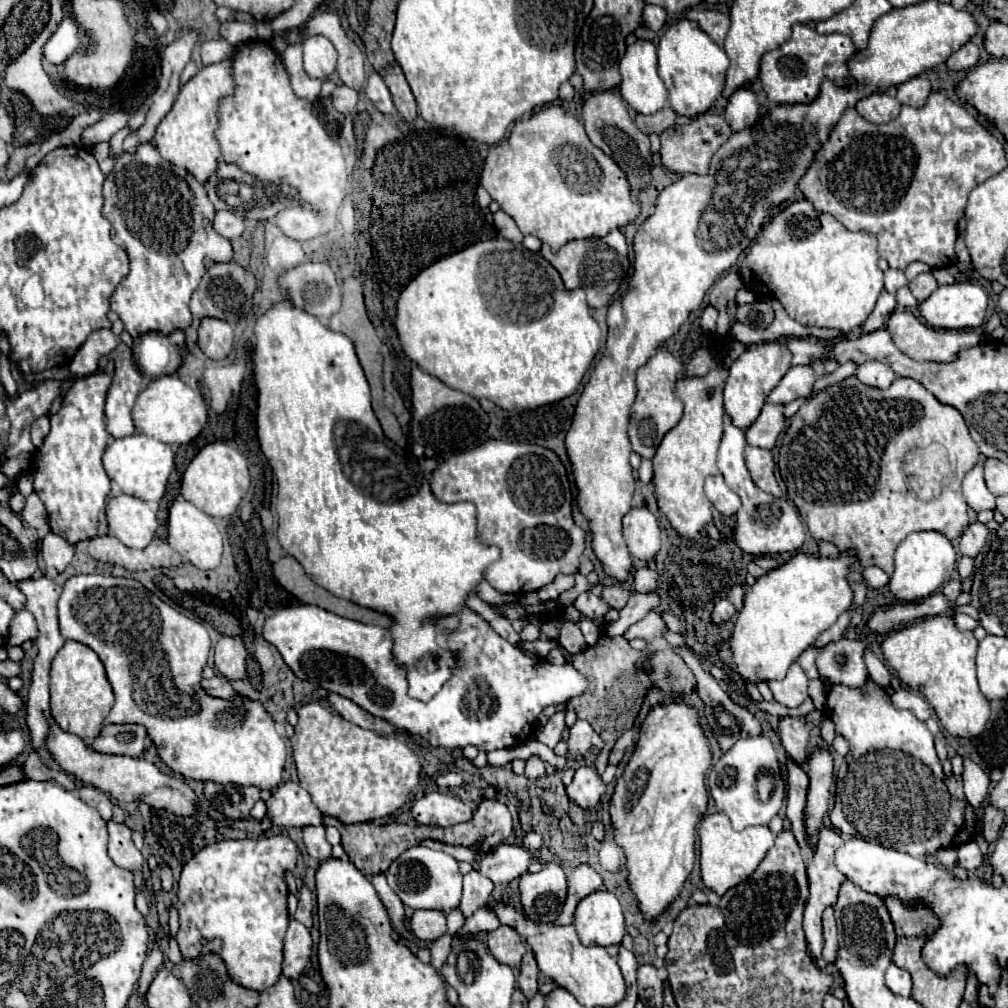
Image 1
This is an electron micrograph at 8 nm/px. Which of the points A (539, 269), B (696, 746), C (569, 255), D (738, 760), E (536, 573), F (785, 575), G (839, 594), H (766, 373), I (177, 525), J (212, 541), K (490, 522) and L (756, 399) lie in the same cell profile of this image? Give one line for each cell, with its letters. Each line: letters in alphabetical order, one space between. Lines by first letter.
A
B
C
D
E K
F G
H L
I J

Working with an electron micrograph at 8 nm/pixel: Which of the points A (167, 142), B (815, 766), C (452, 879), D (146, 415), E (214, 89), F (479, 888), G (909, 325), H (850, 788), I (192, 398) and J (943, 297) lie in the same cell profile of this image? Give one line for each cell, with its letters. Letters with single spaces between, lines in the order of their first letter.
A E
B
C
D I
F
G
H
J

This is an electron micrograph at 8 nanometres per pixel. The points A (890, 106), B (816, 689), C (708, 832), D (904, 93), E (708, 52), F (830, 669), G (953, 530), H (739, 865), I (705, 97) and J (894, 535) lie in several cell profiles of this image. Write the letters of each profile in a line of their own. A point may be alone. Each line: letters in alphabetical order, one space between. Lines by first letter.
A
B
C H
D
E I
F
G J

